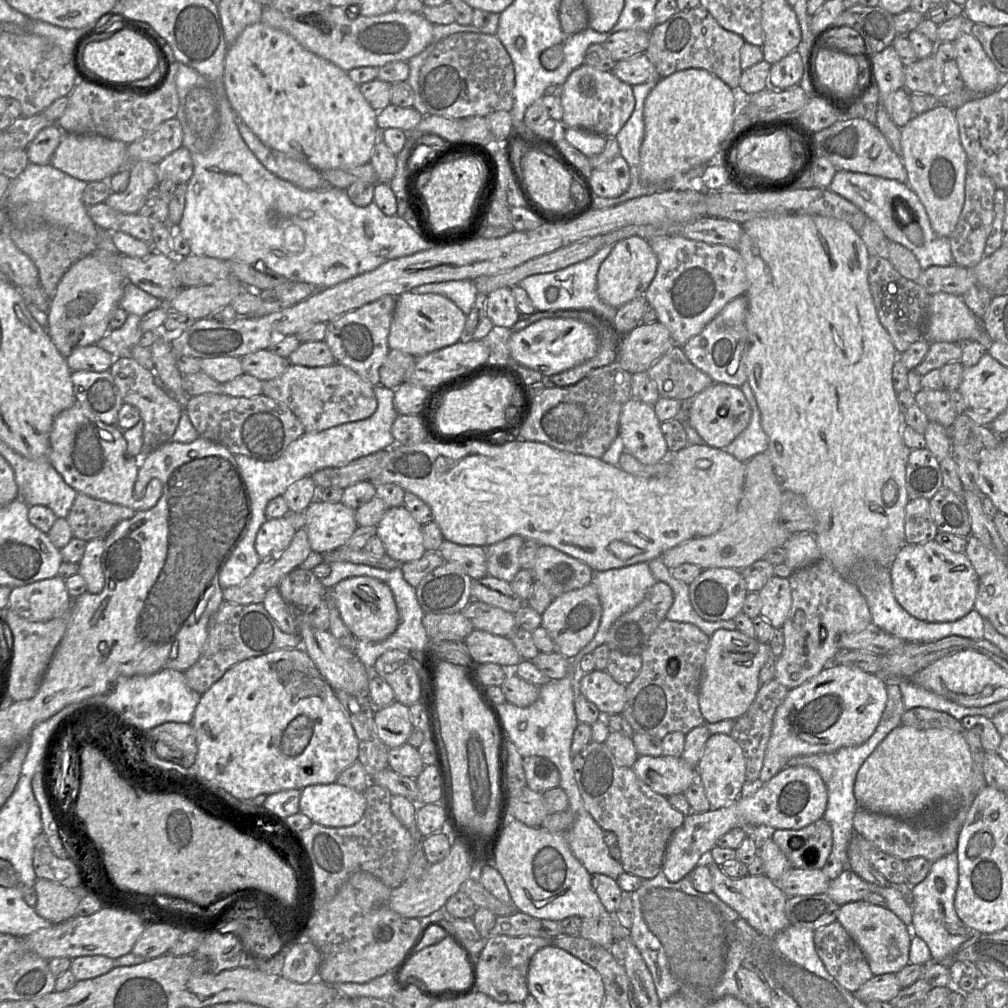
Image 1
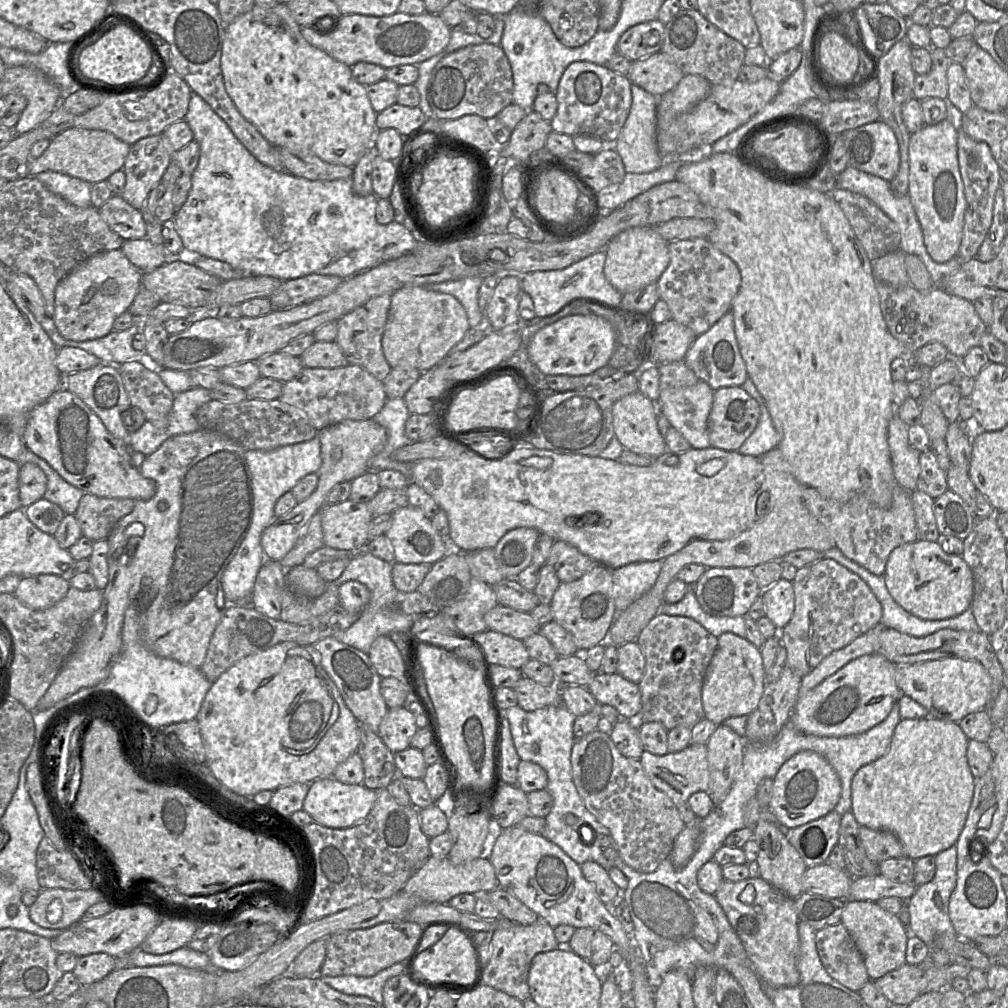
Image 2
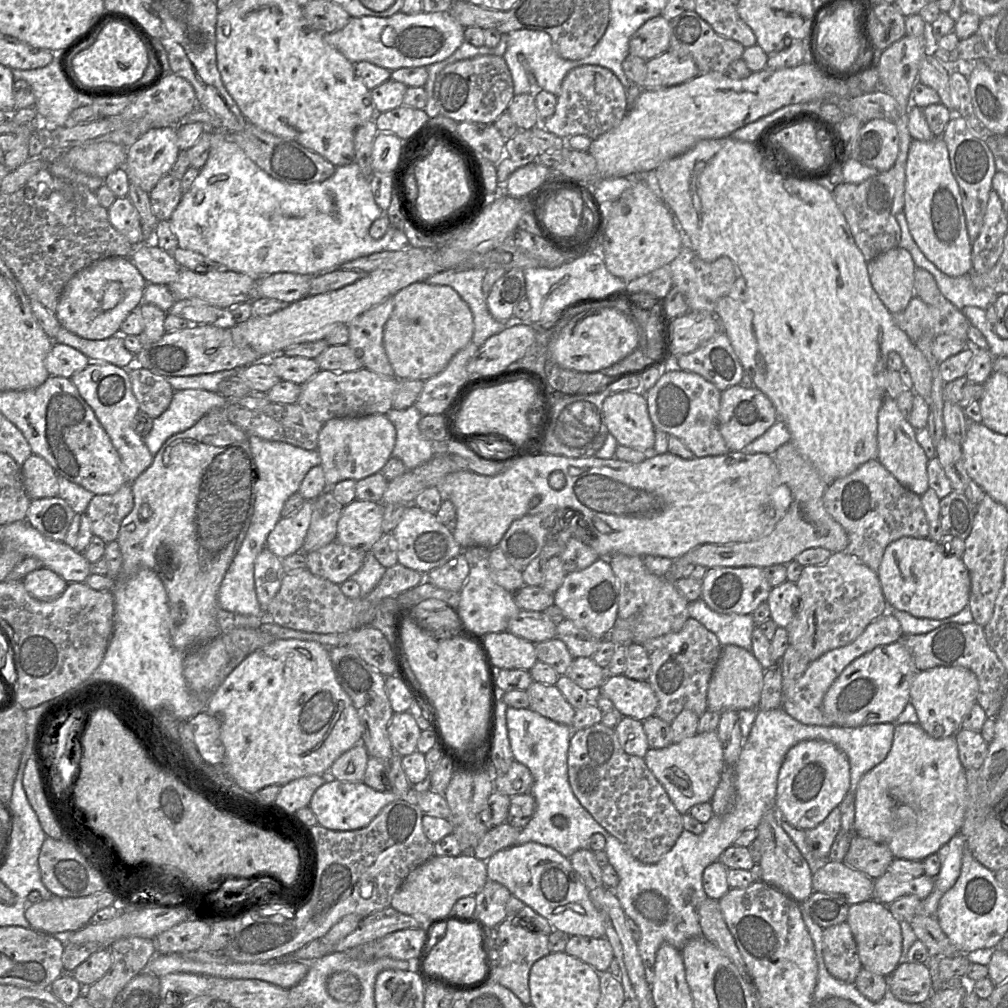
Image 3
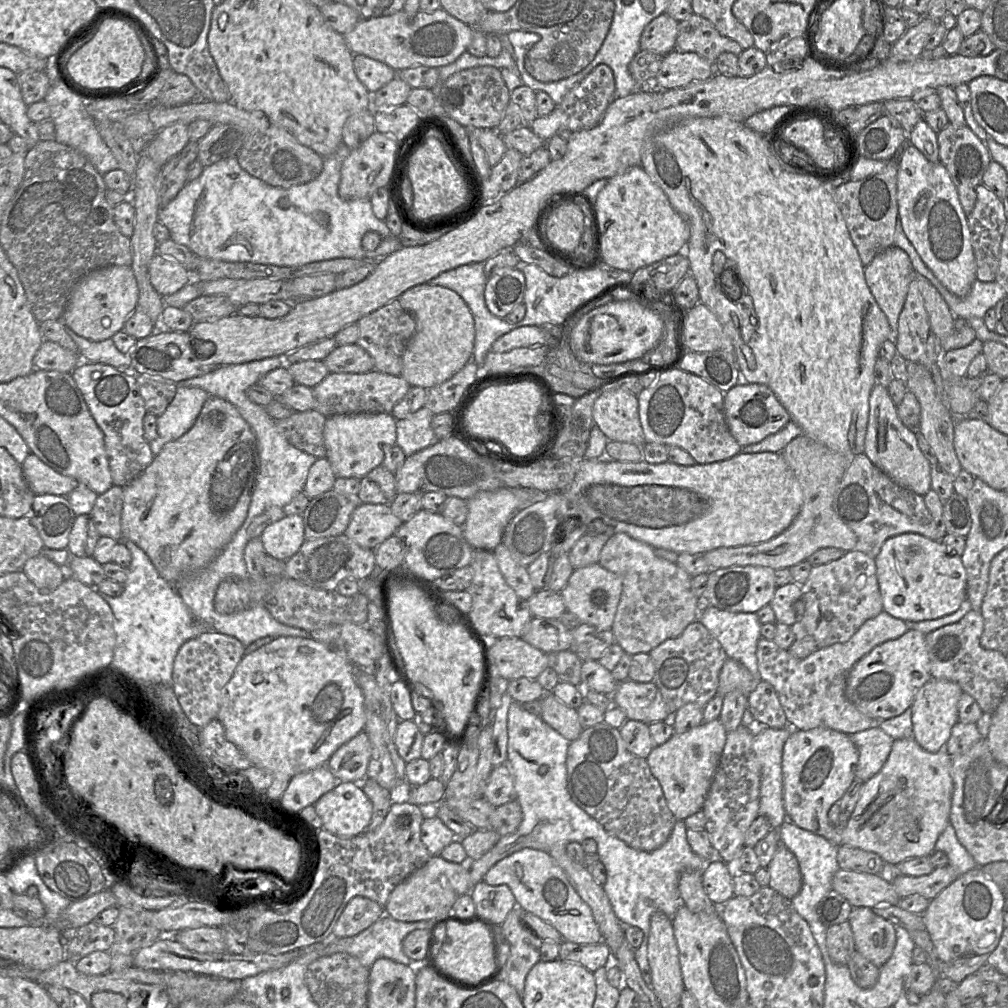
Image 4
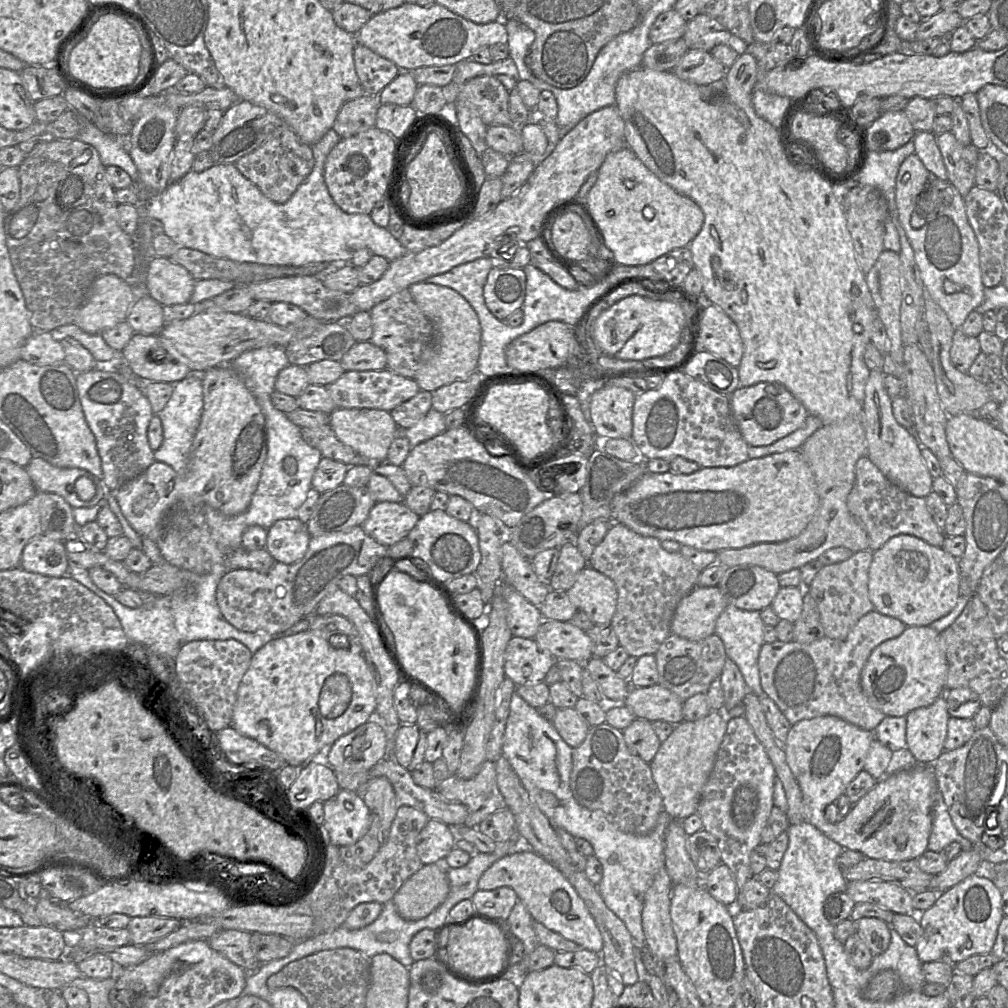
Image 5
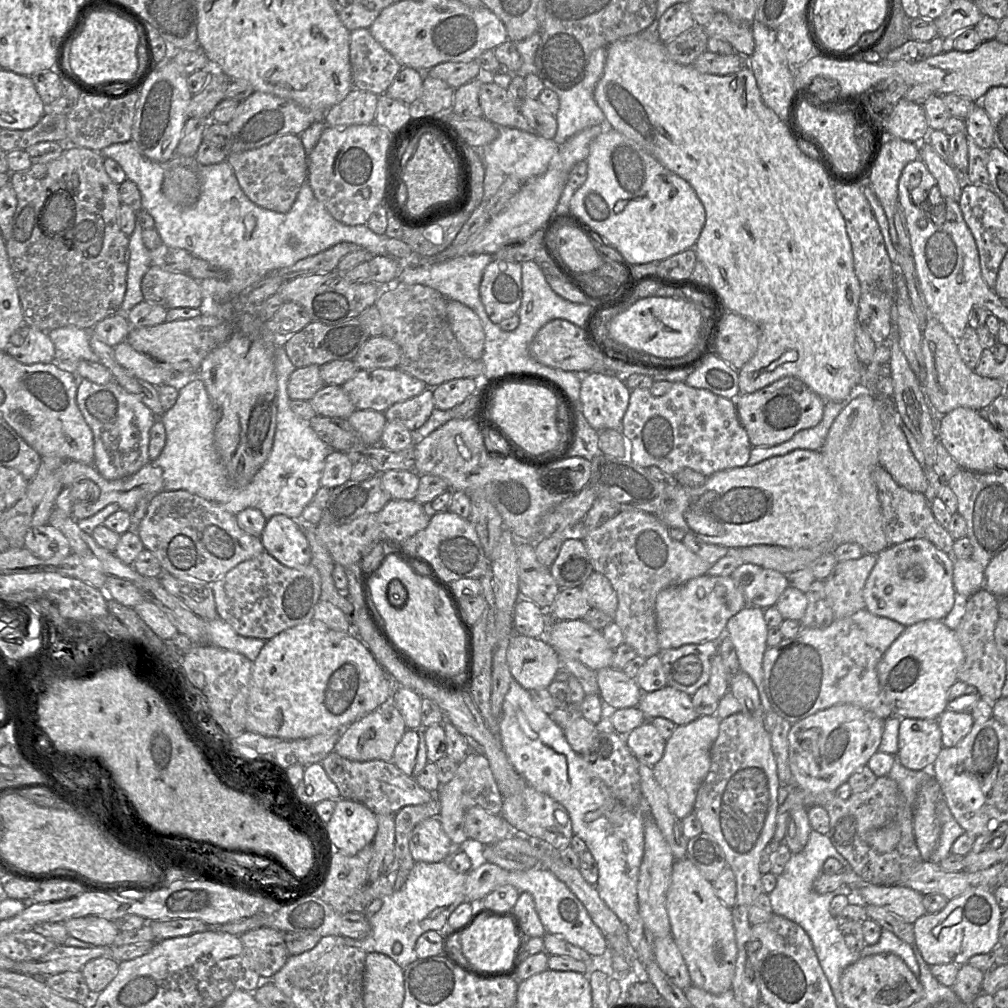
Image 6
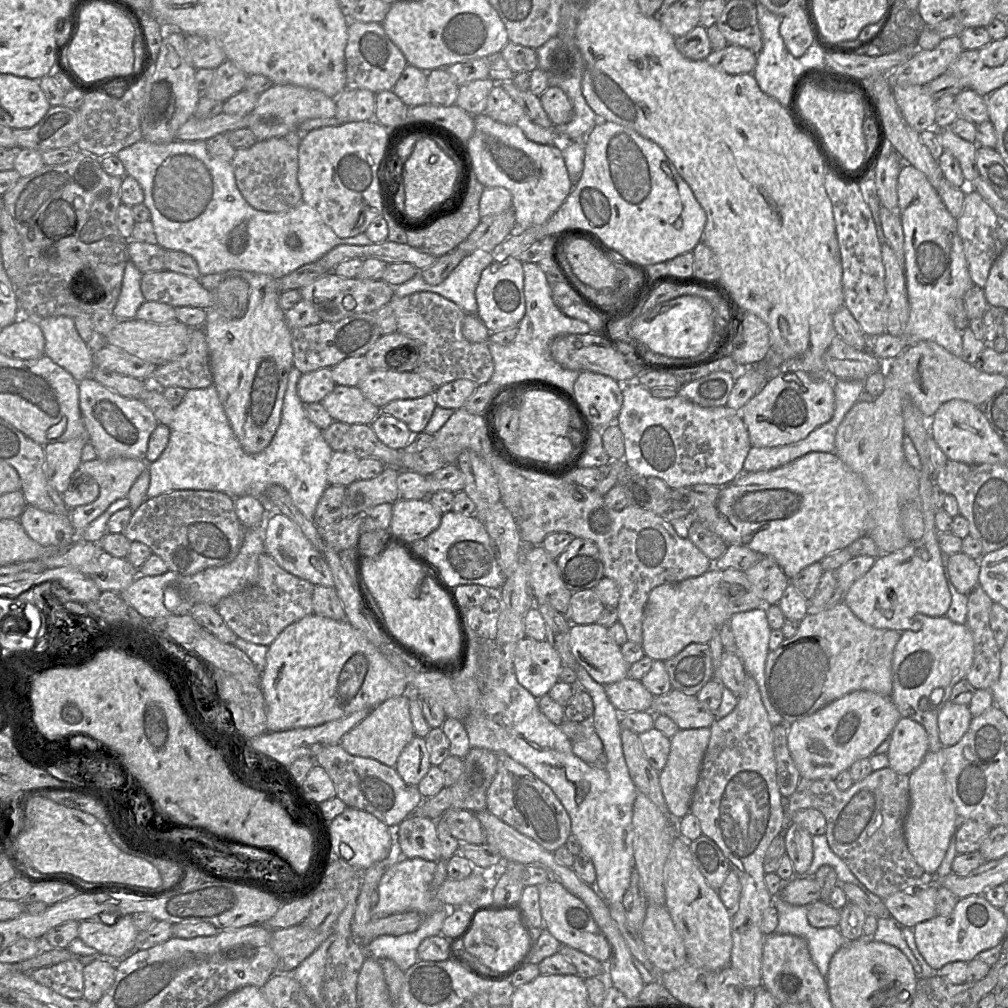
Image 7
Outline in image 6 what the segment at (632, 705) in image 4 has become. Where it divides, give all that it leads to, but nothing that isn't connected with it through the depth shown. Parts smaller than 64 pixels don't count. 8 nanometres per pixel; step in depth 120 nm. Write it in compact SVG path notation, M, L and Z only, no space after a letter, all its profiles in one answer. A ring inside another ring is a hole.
M671 686L652 692L643 692L637 706L646 719L663 717L677 726L688 724L700 715L696 712L692 696Z

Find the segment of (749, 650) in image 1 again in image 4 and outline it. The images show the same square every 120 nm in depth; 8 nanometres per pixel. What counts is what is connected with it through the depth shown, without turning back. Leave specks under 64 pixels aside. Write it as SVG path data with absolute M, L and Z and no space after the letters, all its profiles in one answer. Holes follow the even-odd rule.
M727 657L719 674L717 694L725 696L731 691L738 690L748 696L758 683L742 663Z

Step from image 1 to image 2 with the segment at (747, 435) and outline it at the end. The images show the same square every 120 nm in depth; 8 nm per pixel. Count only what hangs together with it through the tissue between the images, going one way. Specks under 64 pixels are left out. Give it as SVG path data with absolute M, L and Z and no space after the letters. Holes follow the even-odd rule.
M748 377L741 387L758 402L760 418L752 434L737 451L743 455L760 458L768 451L779 446L780 436L774 427L767 406L752 380Z

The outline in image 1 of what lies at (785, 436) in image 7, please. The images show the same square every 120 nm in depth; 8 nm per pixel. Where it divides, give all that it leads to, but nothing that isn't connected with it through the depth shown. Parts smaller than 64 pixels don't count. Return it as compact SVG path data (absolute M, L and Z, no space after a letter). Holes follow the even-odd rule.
M714 383L685 402L684 414L685 419L697 431L704 444L723 449L748 426L752 413L745 395L739 387Z

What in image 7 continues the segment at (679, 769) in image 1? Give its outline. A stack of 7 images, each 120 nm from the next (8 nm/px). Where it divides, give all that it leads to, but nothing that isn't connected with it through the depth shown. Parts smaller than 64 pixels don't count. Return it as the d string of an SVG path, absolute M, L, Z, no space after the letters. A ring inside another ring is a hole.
M710 727L679 729L670 739L668 760L660 771L659 778L663 796L672 817L682 818L690 812L691 800L699 779L710 735Z

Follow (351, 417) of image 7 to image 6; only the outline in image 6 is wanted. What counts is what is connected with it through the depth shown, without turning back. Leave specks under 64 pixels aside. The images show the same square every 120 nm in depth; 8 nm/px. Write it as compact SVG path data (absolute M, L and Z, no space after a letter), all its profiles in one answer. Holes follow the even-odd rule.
M325 385L310 400L316 415L347 419L357 408L339 385Z

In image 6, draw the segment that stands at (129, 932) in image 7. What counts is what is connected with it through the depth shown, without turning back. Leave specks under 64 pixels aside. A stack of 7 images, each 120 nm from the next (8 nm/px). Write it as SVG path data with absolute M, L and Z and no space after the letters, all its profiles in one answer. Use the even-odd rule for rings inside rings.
M98 916L72 918L67 920L64 926L69 936L93 946L111 945L118 934L114 921Z

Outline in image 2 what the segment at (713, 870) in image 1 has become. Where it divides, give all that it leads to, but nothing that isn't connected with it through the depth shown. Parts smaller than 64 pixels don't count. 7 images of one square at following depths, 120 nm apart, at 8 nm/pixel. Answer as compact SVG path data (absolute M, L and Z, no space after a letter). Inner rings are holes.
M761 877L738 882L724 880L714 896L762 983L769 987L796 986L800 981L796 966L799 919L794 899L784 895Z

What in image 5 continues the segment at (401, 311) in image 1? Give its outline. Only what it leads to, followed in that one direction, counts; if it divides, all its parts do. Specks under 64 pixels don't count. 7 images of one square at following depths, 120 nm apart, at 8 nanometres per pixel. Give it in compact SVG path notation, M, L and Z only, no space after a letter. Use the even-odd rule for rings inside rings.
M418 282L408 290L435 329L431 357L414 377L420 390L433 392L444 385L466 379L476 370L480 356L481 326L476 312L459 293L445 286Z

